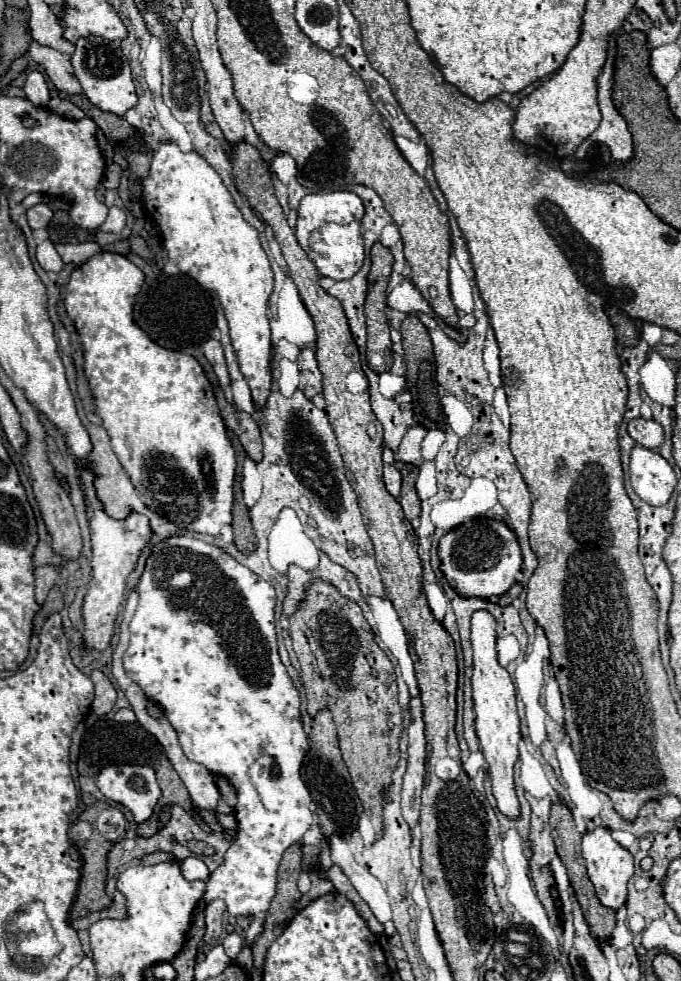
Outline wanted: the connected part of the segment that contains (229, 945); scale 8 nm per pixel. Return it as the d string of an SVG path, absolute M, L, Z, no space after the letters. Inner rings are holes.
M234 932L234 934L228 934L228 936L226 936L226 940L224 940L224 944L222 944L222 946L224 946L226 954L234 960L234 958L238 956L238 952L242 950L242 944L244 944L244 938L242 938L240 934L236 934L236 932Z

